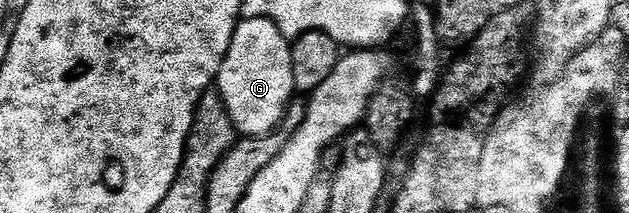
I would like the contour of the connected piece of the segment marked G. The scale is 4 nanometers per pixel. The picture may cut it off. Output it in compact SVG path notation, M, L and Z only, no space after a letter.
M264 16L240 19L219 71L217 91L240 137L267 136L280 127L296 90L291 44L288 37L280 34L275 23Z

